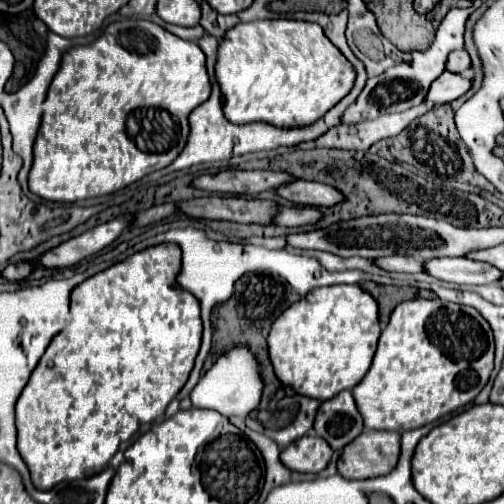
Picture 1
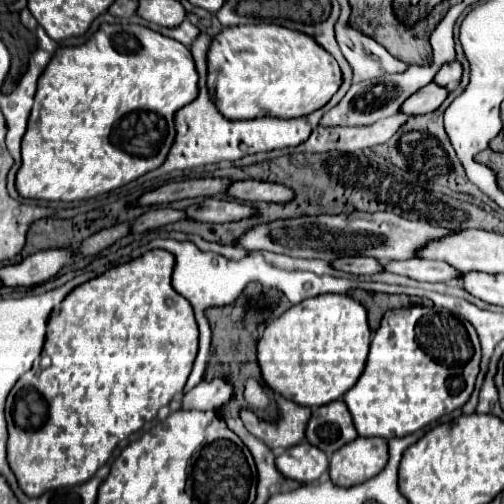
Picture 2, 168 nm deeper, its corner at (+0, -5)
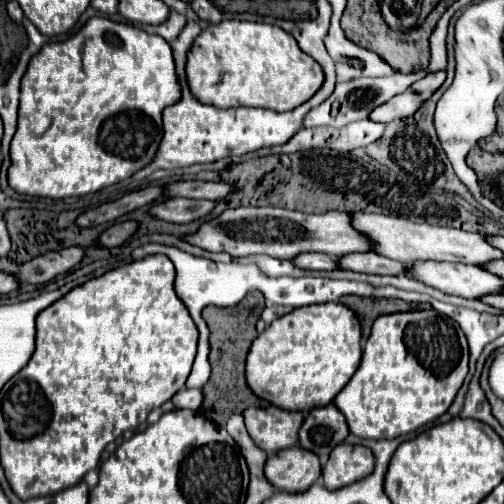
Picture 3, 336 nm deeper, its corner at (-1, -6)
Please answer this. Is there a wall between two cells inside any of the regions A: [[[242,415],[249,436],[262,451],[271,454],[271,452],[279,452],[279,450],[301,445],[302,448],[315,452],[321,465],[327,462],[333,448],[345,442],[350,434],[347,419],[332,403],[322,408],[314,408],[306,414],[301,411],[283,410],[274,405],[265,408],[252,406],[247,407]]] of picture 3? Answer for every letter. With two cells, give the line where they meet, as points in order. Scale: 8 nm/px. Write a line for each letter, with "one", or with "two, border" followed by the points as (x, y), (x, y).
A: two, border (305, 414), (297, 432), (298, 444)

